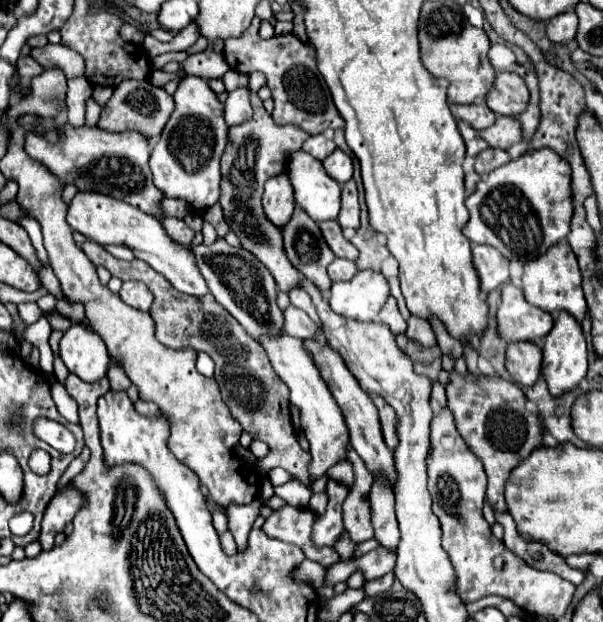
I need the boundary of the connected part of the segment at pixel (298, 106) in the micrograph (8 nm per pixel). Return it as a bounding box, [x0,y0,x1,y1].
[223,18,345,134]

